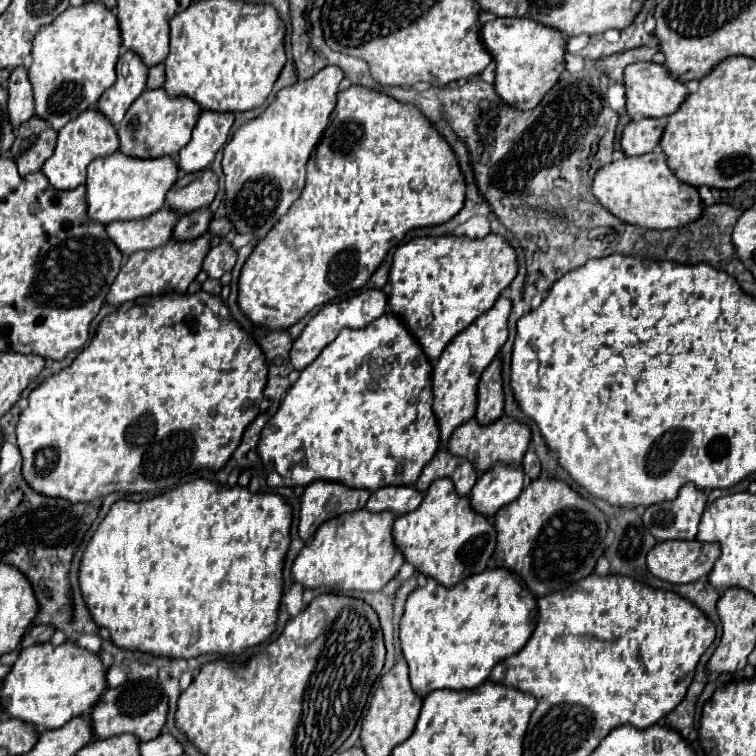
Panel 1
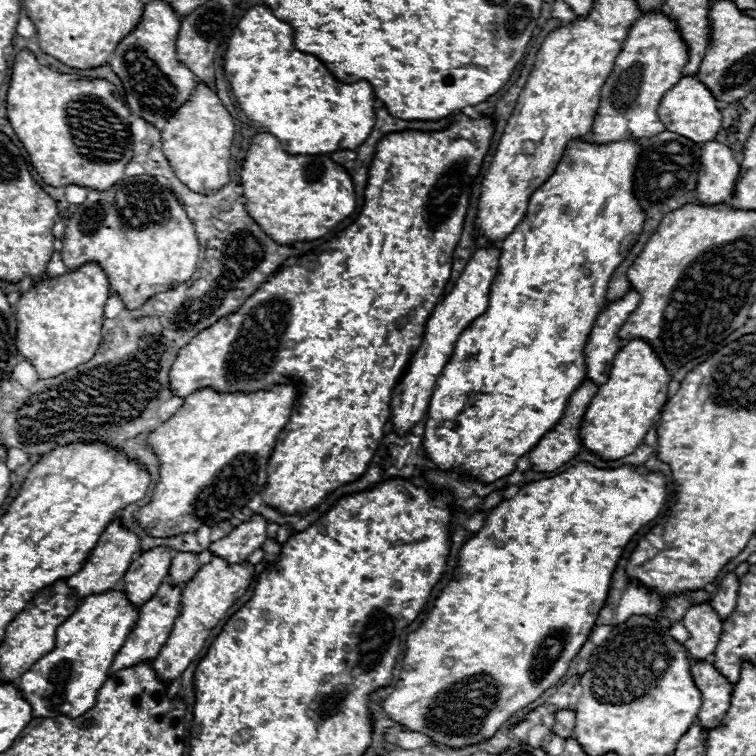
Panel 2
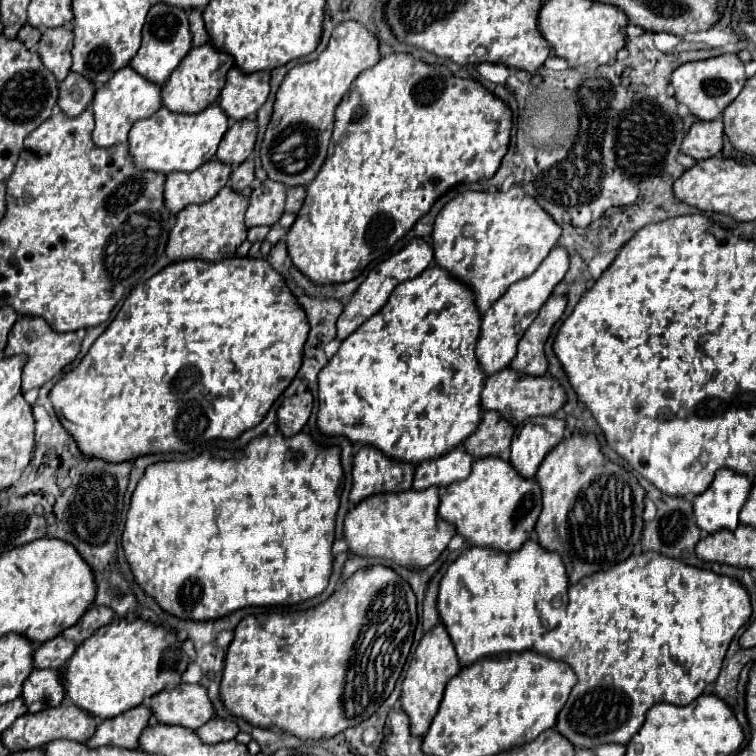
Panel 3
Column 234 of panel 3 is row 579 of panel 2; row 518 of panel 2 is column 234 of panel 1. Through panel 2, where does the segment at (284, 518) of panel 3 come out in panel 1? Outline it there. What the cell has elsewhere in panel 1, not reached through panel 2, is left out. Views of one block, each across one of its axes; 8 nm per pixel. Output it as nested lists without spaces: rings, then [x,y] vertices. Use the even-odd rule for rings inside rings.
[[[192,480],[180,488],[168,490],[156,498],[144,500],[144,502],[130,502],[130,500],[118,500],[108,516],[98,526],[96,534],[86,546],[82,564],[80,564],[80,588],[82,596],[88,604],[88,610],[94,616],[94,622],[98,626],[104,626],[110,630],[110,638],[120,648],[136,648],[142,652],[150,652],[156,656],[170,656],[170,658],[196,658],[200,654],[240,654],[250,646],[256,646],[264,642],[274,630],[278,622],[278,608],[284,594],[284,558],[290,548],[290,526],[292,526],[292,506],[286,502],[280,494],[252,494],[246,486],[228,486],[218,484],[212,480]]]

